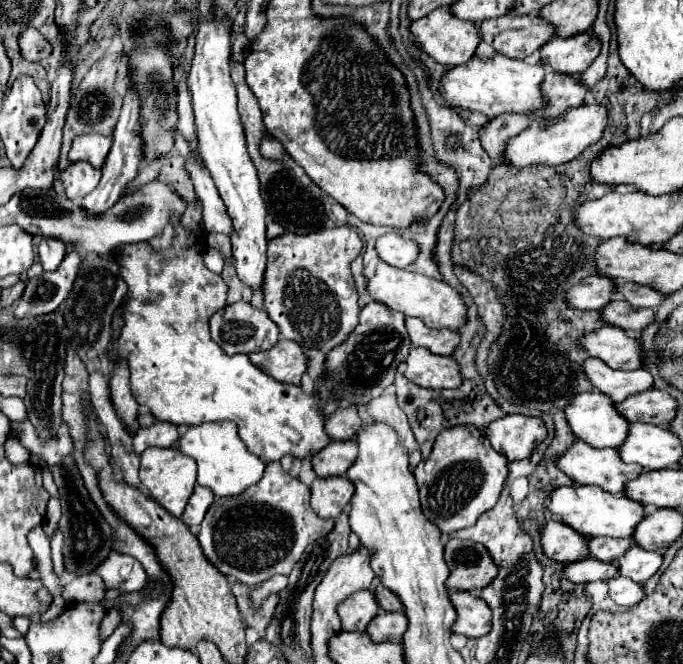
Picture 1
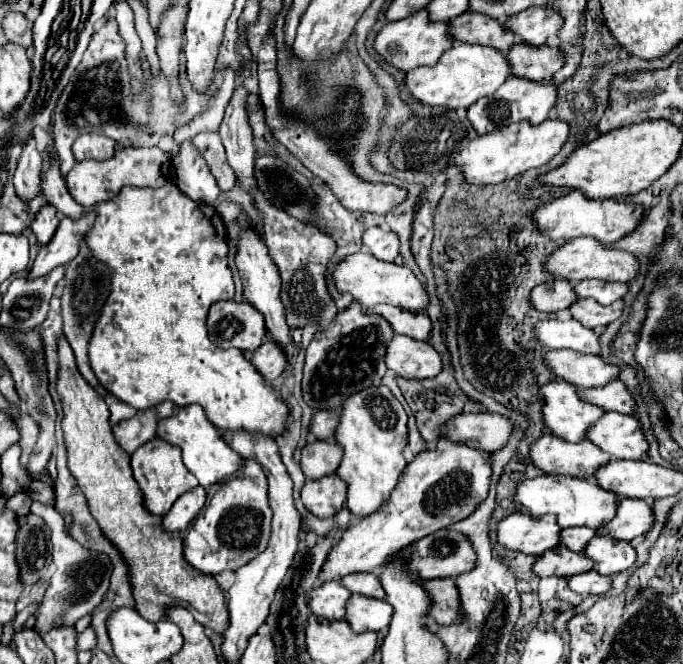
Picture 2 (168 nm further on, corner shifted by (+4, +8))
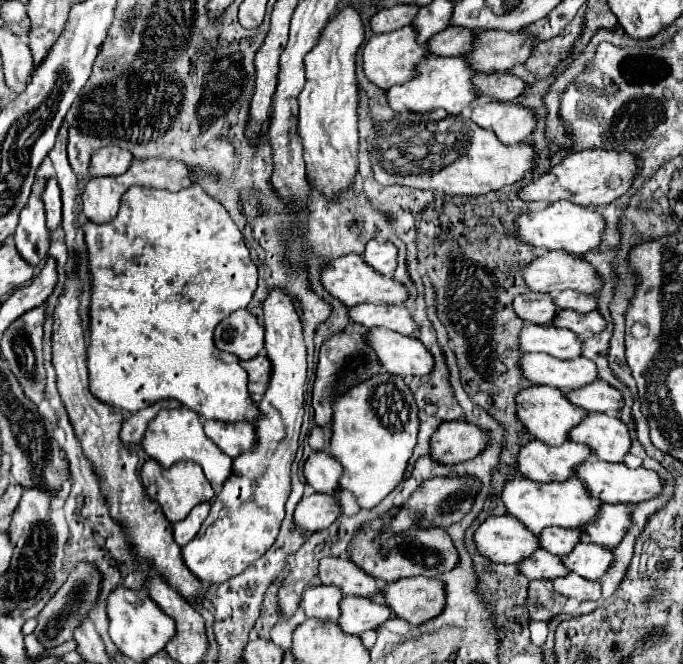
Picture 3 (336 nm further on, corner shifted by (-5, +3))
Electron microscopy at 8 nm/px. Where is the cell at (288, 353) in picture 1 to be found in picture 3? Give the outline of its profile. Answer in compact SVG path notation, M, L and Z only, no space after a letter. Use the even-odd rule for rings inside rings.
M255 356L251 360L241 360L239 364L247 370L249 392L263 394L267 390L269 376L271 376L271 362L267 360L267 356Z

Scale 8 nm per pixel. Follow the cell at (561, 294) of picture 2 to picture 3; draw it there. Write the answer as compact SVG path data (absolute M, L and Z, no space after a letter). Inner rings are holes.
M525 292L513 298L513 312L525 322L533 324L551 324L555 316L555 304L549 294Z

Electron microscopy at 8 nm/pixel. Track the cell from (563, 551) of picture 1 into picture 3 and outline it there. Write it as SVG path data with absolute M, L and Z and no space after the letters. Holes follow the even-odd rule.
M491 516L473 534L477 552L491 562L519 564L539 548L539 538L513 516Z

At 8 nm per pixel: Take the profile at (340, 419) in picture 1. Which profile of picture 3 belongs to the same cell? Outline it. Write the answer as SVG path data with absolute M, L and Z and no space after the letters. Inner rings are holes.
M313 426L307 442L309 442L311 450L329 450L329 436L331 436L329 426Z

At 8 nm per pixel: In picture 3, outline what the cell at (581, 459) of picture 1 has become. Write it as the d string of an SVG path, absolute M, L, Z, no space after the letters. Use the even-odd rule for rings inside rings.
M527 442L517 454L517 470L521 476L535 482L563 482L575 474L575 466L591 458L593 452L585 444L565 442L561 446L547 446L541 442Z

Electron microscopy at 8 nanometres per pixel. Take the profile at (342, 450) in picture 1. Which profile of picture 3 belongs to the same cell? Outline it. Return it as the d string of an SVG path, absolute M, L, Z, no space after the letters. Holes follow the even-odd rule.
M311 452L311 456L305 460L303 476L315 492L333 494L339 486L341 464L337 464L329 452Z

